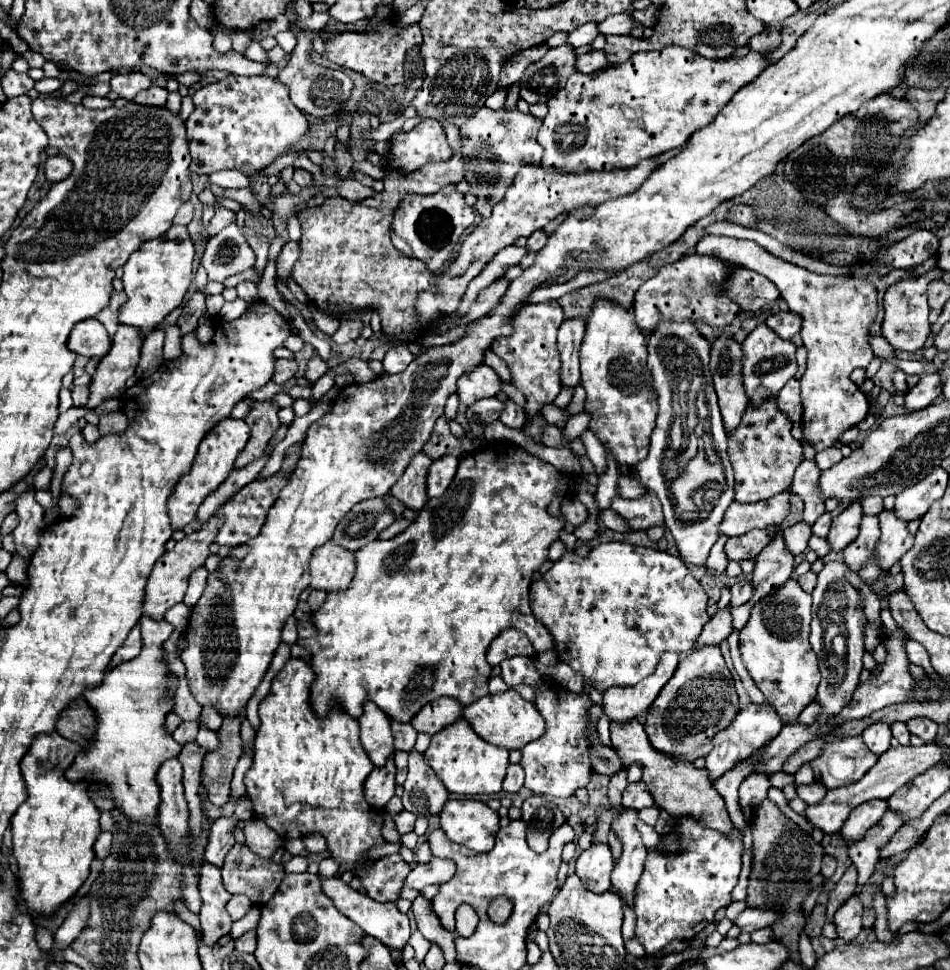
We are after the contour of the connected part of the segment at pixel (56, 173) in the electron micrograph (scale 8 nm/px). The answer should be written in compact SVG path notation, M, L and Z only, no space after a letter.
M49 157L47 163L45 163L45 175L51 183L57 183L57 181L63 181L71 175L73 171L73 163L67 159L67 157Z

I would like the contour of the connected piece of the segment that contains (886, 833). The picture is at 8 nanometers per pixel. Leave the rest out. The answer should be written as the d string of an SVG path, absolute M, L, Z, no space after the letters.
M887 809L883 819L875 827L871 827L861 841L849 845L849 857L851 857L853 865L857 867L857 873L859 873L856 895L860 894L863 885L867 883L871 873L875 871L875 863L879 861L879 849L889 841L889 837L899 827L901 827L901 819L897 819L897 815L893 815Z

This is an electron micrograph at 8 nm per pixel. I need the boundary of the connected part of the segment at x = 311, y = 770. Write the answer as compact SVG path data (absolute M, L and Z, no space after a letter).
M289 659L289 661L287 661L287 665L283 667L281 675L275 679L271 693L269 693L269 695L261 701L261 705L259 705L259 719L261 719L261 725L259 725L257 737L255 737L255 759L253 759L251 769L245 773L243 783L245 783L245 787L247 787L247 795L249 795L251 803L253 803L255 817L259 817L261 821L265 821L279 837L283 837L283 839L287 839L287 837L289 837L289 839L303 839L303 837L309 835L309 833L321 833L321 835L325 837L327 847L329 847L329 851L331 851L331 855L333 855L333 859L335 859L337 863L341 863L341 865L353 865L353 863L357 863L357 867L359 867L361 857L363 857L373 845L385 843L383 837L381 837L383 817L381 817L373 807L369 807L369 803L365 801L363 794L365 779L369 777L369 773L373 771L375 765L371 763L371 759L367 757L367 753L365 753L363 747L361 747L361 741L359 741L359 723L357 723L355 719L351 719L351 717L349 717L345 711L341 711L341 709L329 711L327 717L317 717L317 715L313 713L313 709L311 709L311 705L309 705L309 687L311 687L313 679L315 679L315 677L313 677L313 671L309 669L309 665L307 665L303 659Z

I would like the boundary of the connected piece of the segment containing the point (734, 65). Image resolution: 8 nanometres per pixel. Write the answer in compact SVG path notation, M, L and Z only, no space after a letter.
M669 45L659 51L637 51L625 63L609 65L593 75L573 73L565 87L547 101L549 113L537 133L545 149L541 165L565 173L611 171L681 147L767 65L769 57L761 53L707 59Z

